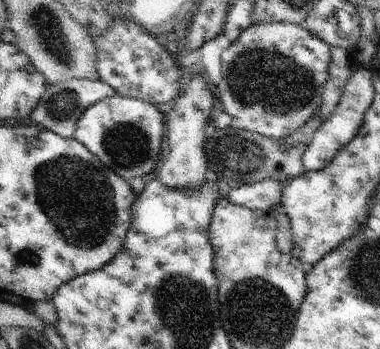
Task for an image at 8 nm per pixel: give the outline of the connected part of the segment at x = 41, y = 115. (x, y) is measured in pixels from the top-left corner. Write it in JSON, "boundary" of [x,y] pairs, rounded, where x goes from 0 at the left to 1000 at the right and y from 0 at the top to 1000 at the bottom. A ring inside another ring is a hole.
{"boundary":[[[189,223],[147,244],[132,241],[121,255],[121,266],[111,272],[100,307],[89,312],[79,332],[79,347],[89,361],[111,370],[126,370],[161,387],[163,393],[192,393],[195,370],[200,370],[200,347],[208,335],[253,289],[284,275],[297,275],[300,255],[289,244],[279,244],[271,232],[237,226]]]}

